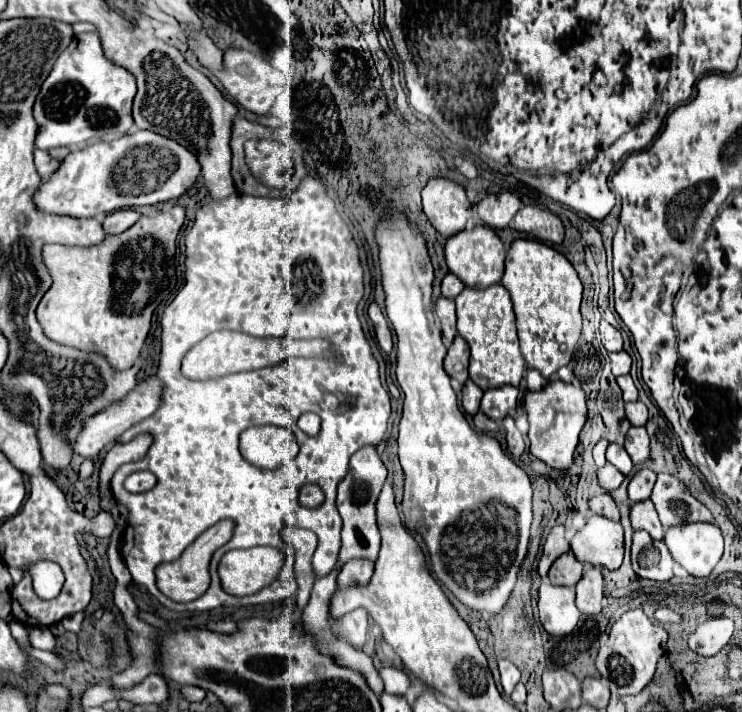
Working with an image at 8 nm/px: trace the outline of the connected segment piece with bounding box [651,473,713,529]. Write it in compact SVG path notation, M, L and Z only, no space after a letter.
M667 473L657 475L651 501L665 529L673 525L683 525L683 523L713 521L711 511L689 493L685 483L681 483L677 477Z

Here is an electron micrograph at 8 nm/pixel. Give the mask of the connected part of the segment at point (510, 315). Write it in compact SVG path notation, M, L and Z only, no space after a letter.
M495 283L485 289L465 287L465 291L461 291L461 295L455 297L455 305L457 305L457 331L469 343L471 349L469 363L471 381L475 381L483 391L499 385L519 387L519 381L527 367L519 351L515 313L511 307L509 291L501 283Z

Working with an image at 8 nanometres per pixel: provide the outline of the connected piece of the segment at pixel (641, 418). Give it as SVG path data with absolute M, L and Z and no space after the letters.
M641 401L627 403L625 413L627 413L627 419L631 421L631 425L635 425L635 427L641 427L647 423L647 407Z

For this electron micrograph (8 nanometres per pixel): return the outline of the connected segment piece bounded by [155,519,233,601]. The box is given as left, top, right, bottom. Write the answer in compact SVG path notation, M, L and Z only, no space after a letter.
M227 519L219 521L213 527L209 527L205 533L201 533L176 562L161 563L155 569L157 587L161 589L161 593L173 601L193 601L195 597L201 597L207 591L211 581L209 574L211 555L217 547L225 545L231 539L231 533L233 533L233 521L227 521Z

